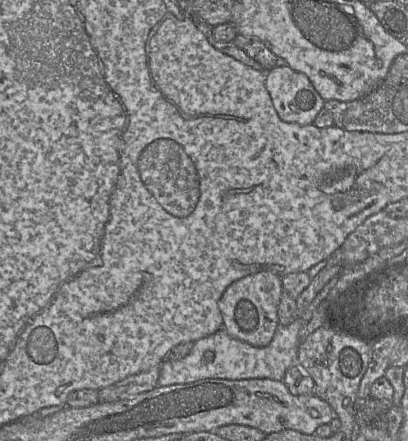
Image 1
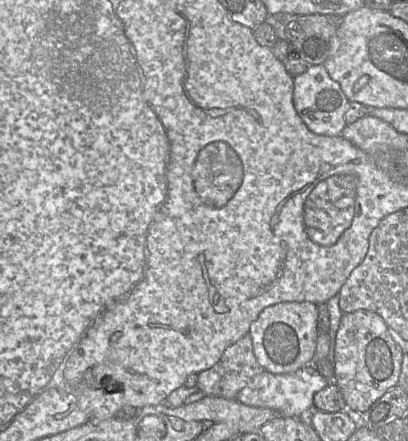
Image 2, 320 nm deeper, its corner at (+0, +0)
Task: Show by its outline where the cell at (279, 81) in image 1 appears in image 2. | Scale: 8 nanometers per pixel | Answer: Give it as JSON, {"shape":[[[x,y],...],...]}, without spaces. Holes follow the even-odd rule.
{"shape":[[[323,65],[309,66],[301,75],[293,78],[293,105],[301,120],[314,134],[322,136],[341,136],[346,127],[344,119],[349,100],[340,85],[332,80]]]}

